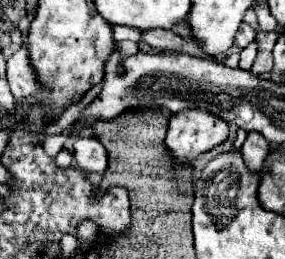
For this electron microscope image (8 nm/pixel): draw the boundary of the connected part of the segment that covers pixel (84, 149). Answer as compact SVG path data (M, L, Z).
M97 137L77 139L73 157L75 157L77 167L85 173L105 173L107 161L109 161L107 149L103 147L103 143Z

